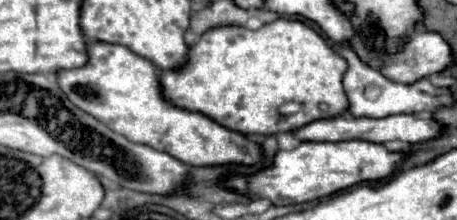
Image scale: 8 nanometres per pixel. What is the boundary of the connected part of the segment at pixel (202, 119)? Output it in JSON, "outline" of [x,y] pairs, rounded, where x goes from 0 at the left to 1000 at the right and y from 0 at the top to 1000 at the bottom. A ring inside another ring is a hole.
{"outline":[[[190,191],[195,273],[155,318],[125,318],[129,400],[173,482],[173,500],[217,536],[256,609],[313,645],[339,682],[357,682],[396,736],[422,755],[484,755],[484,745],[558,745],[571,727],[571,682],[558,645],[523,600],[479,573],[470,545],[435,509],[414,509],[370,473],[348,391],[344,309],[313,255],[260,200]]]}

